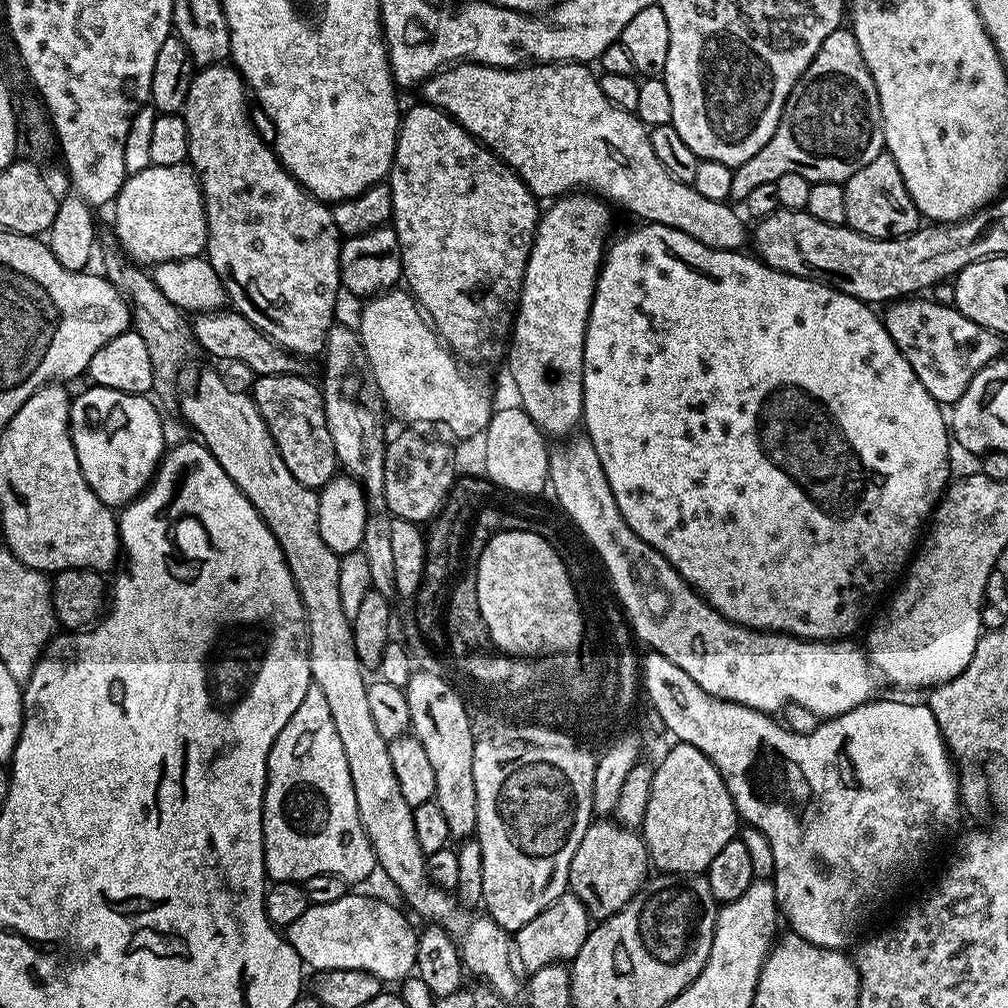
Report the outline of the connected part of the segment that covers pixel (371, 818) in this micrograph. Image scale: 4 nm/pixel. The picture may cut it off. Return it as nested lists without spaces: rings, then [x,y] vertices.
[[[204,372],[196,380],[196,389],[188,392],[180,400],[180,412],[188,419],[188,424],[197,432],[199,439],[205,448],[210,450],[210,454],[222,466],[222,470],[226,470],[226,474],[235,484],[240,487],[242,494],[246,494],[248,501],[254,506],[254,510],[258,510],[258,514],[262,518],[262,522],[266,522],[266,526],[270,530],[270,534],[274,534],[274,538],[278,542],[278,546],[282,550],[282,554],[286,558],[286,566],[290,570],[290,574],[294,578],[294,586],[300,595],[300,601],[304,607],[304,619],[308,621],[308,661],[310,662],[310,674],[312,675],[312,684],[318,690],[322,690],[322,694],[326,694],[326,703],[330,706],[330,718],[334,718],[334,730],[338,730],[338,738],[342,741],[342,751],[346,754],[346,766],[350,766],[350,782],[354,782],[354,802],[358,802],[358,818],[362,822],[362,826],[368,835],[370,846],[376,855],[376,863],[379,871],[388,875],[388,880],[404,895],[404,900],[417,912],[420,916],[425,916],[425,921],[439,924],[441,928],[447,930],[456,941],[456,946],[460,950],[461,961],[469,973],[472,972],[476,976],[481,976],[480,980],[485,985],[493,988],[502,999],[507,1002],[514,1001],[516,995],[522,992],[522,976],[518,971],[517,965],[514,963],[514,940],[513,937],[502,926],[498,926],[498,922],[494,922],[492,917],[487,914],[479,914],[469,910],[458,903],[457,897],[451,892],[445,892],[443,888],[438,887],[428,879],[428,862],[422,850],[422,846],[418,846],[418,834],[414,831],[414,814],[413,808],[406,802],[406,798],[402,798],[402,789],[398,786],[398,777],[394,774],[394,765],[390,763],[390,750],[388,745],[390,741],[382,738],[382,734],[378,734],[378,730],[374,723],[374,718],[370,715],[370,701],[366,698],[368,693],[369,681],[364,680],[365,665],[358,658],[358,654],[354,650],[354,634],[352,633],[352,622],[346,614],[346,610],[342,610],[342,594],[338,594],[338,574],[340,573],[340,556],[334,550],[330,550],[330,546],[326,546],[326,542],[322,542],[322,534],[318,526],[318,502],[319,495],[313,489],[302,486],[302,482],[298,482],[298,478],[294,478],[294,474],[290,474],[286,462],[282,462],[282,454],[278,454],[278,446],[274,442],[274,438],[270,434],[270,430],[266,426],[266,422],[262,418],[262,414],[257,410],[256,403],[252,400],[251,395],[247,391],[239,392],[236,388],[231,388],[222,377],[216,372]]]

